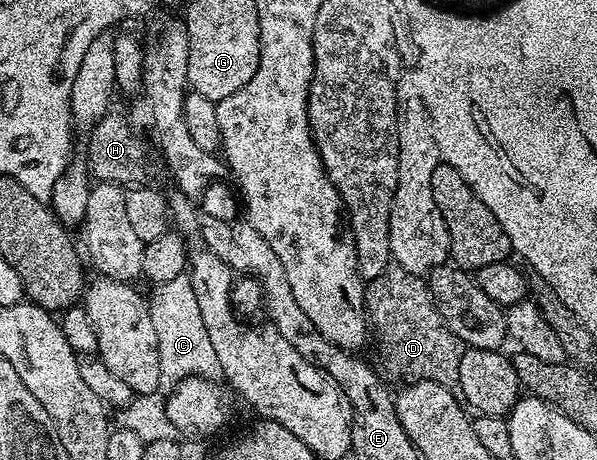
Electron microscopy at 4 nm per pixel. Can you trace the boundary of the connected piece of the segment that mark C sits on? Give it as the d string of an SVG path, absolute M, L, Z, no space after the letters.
M189 274L157 284L153 290L154 296L151 294L148 302L160 349L160 373L163 384L177 385L184 379L195 377L217 380L220 372L216 352L212 350L208 329L204 329L204 320L200 318L200 304L196 301Z

